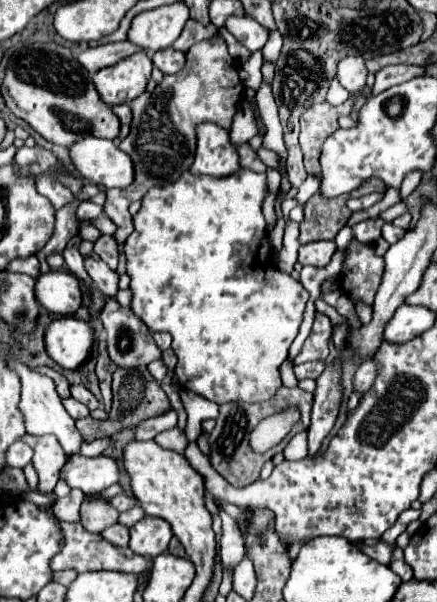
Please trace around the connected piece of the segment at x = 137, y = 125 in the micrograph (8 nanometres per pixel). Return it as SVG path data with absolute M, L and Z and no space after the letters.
M210 38L194 44L186 52L186 64L180 72L164 76L164 80L154 88L152 96L148 92L132 102L132 128L130 134L120 142L120 148L134 162L134 184L120 190L106 190L106 216L116 224L114 238L118 244L126 242L132 232L132 216L128 206L140 200L142 194L152 186L162 186L176 182L182 172L190 170L196 154L196 126L200 122L214 122L230 130L232 116L244 96L244 86L238 76L238 64L228 54L226 42L222 38Z

